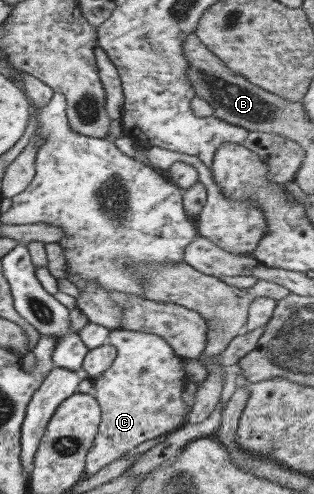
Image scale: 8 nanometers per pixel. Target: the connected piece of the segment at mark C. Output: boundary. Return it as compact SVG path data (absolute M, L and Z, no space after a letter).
M110 330L107 344L115 348L116 355L110 367L106 368L98 377L94 377L91 389L91 394L99 406L101 415L96 435L94 435L85 457L83 475L86 478L94 475L98 469L102 469L104 465L118 459L126 451L134 449L143 441L165 435L176 430L179 425L184 425L186 412L180 393L186 383L192 384L184 374L181 357L176 355L174 350L156 335L129 330Z

